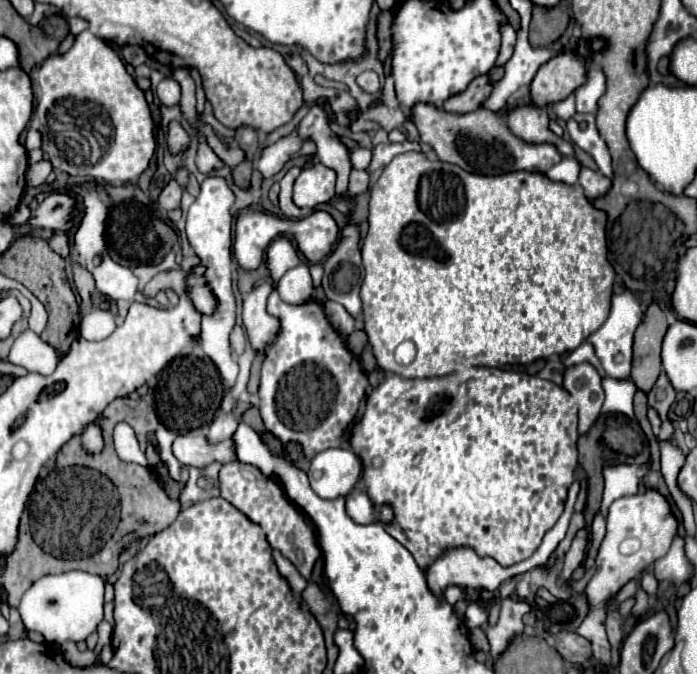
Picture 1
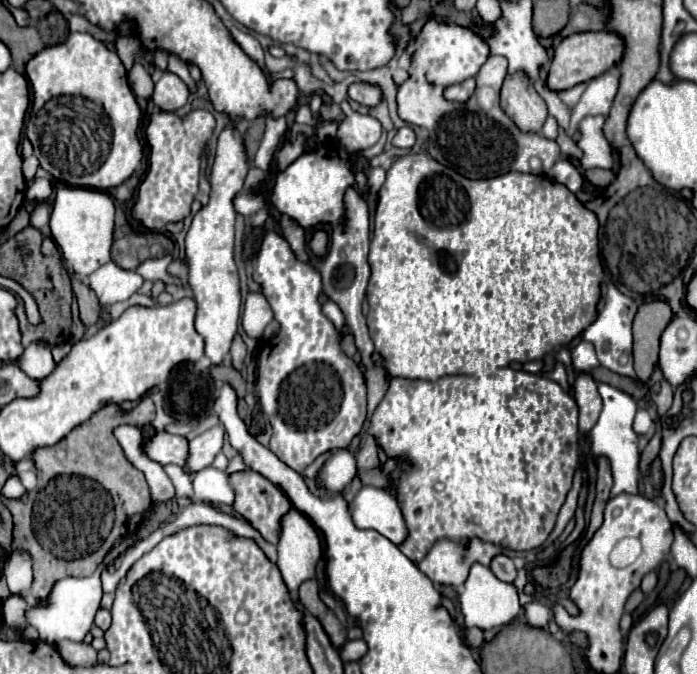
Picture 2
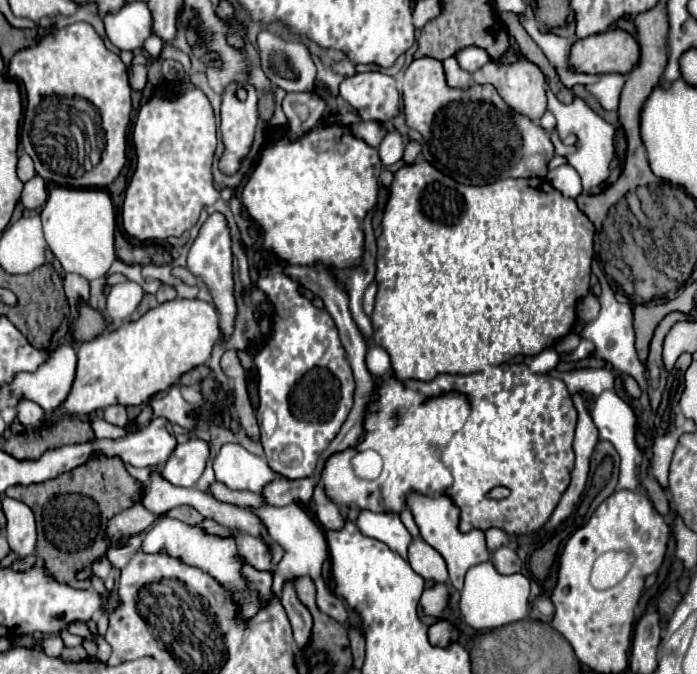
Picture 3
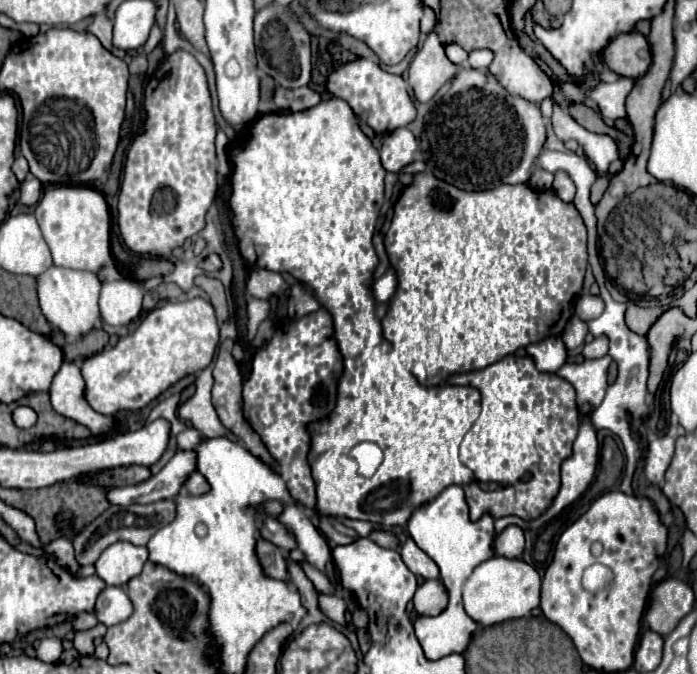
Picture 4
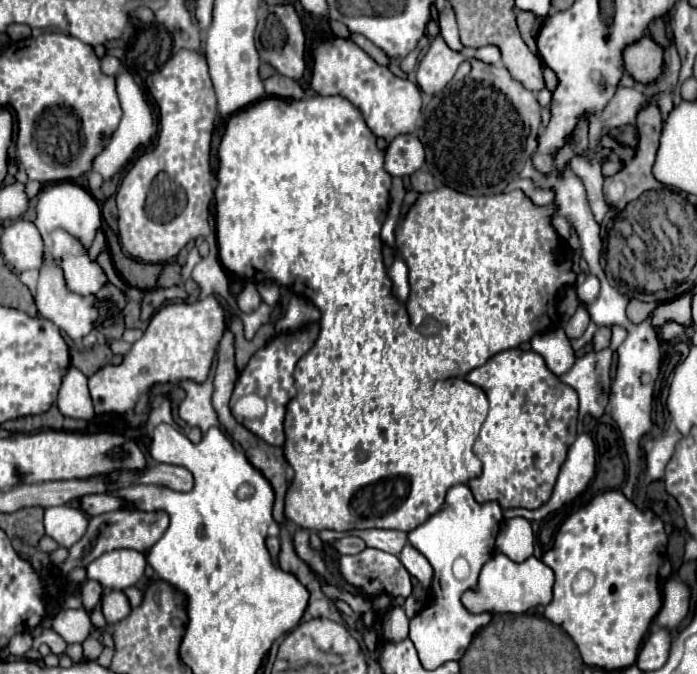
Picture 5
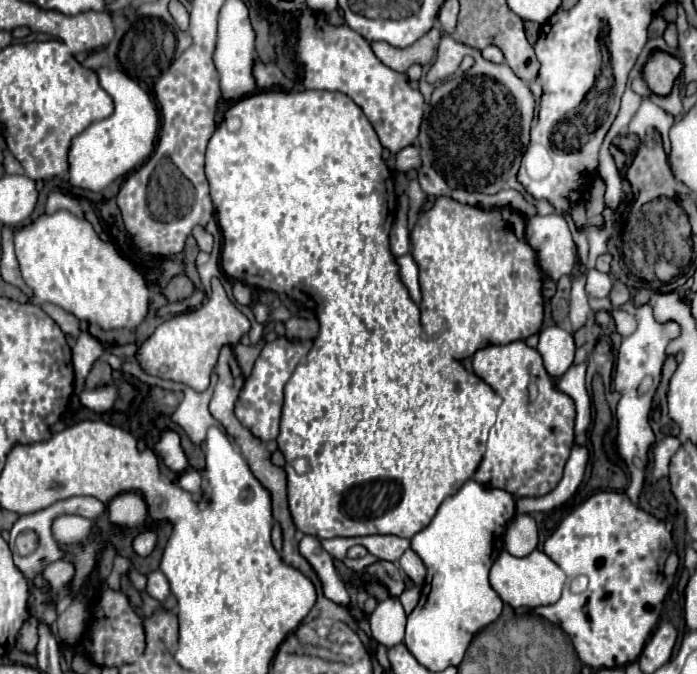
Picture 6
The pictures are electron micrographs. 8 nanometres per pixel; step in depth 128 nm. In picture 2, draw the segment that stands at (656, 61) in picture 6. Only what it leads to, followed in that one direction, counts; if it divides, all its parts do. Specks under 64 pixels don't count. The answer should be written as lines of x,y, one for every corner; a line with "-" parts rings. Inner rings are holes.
602,30
602,32
572,34
556,46
554,60
552,60
550,74
548,74
548,88
560,92
560,90
572,88
574,84
588,82
590,78
596,78
608,72
610,68
614,68
622,60
622,56
624,56
624,40
616,32

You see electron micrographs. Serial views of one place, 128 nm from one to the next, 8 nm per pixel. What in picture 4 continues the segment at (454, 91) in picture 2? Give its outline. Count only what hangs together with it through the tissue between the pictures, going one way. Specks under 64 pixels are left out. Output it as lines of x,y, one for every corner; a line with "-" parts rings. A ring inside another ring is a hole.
450,42
450,44
446,44
446,56
454,62
454,64
466,64
466,60
468,60
468,52
462,48
462,46
458,46
456,42

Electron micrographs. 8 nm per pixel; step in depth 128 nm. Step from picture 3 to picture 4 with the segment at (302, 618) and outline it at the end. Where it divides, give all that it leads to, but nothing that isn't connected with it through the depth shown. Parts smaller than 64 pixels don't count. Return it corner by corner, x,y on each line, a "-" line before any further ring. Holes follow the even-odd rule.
260,538
258,544
256,544
256,552
258,552
258,558
262,562
266,576
272,576
272,578
278,578
278,580
288,580
286,560
284,560
284,554
278,546

